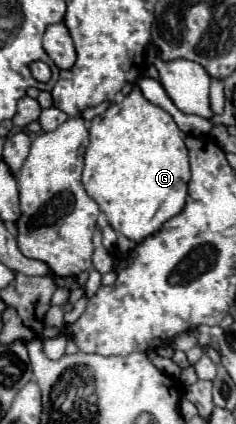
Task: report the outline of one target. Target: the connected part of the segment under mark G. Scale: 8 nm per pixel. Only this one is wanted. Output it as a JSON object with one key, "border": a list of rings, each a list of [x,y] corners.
{"border":[[[138,86],[132,88],[124,102],[112,104],[102,116],[96,116],[90,122],[90,146],[84,156],[82,184],[88,196],[98,202],[110,226],[124,234],[130,242],[140,244],[148,236],[158,234],[164,222],[182,212],[188,196],[188,182],[190,182],[188,150],[176,122],[166,110],[150,104],[138,90]]]}

